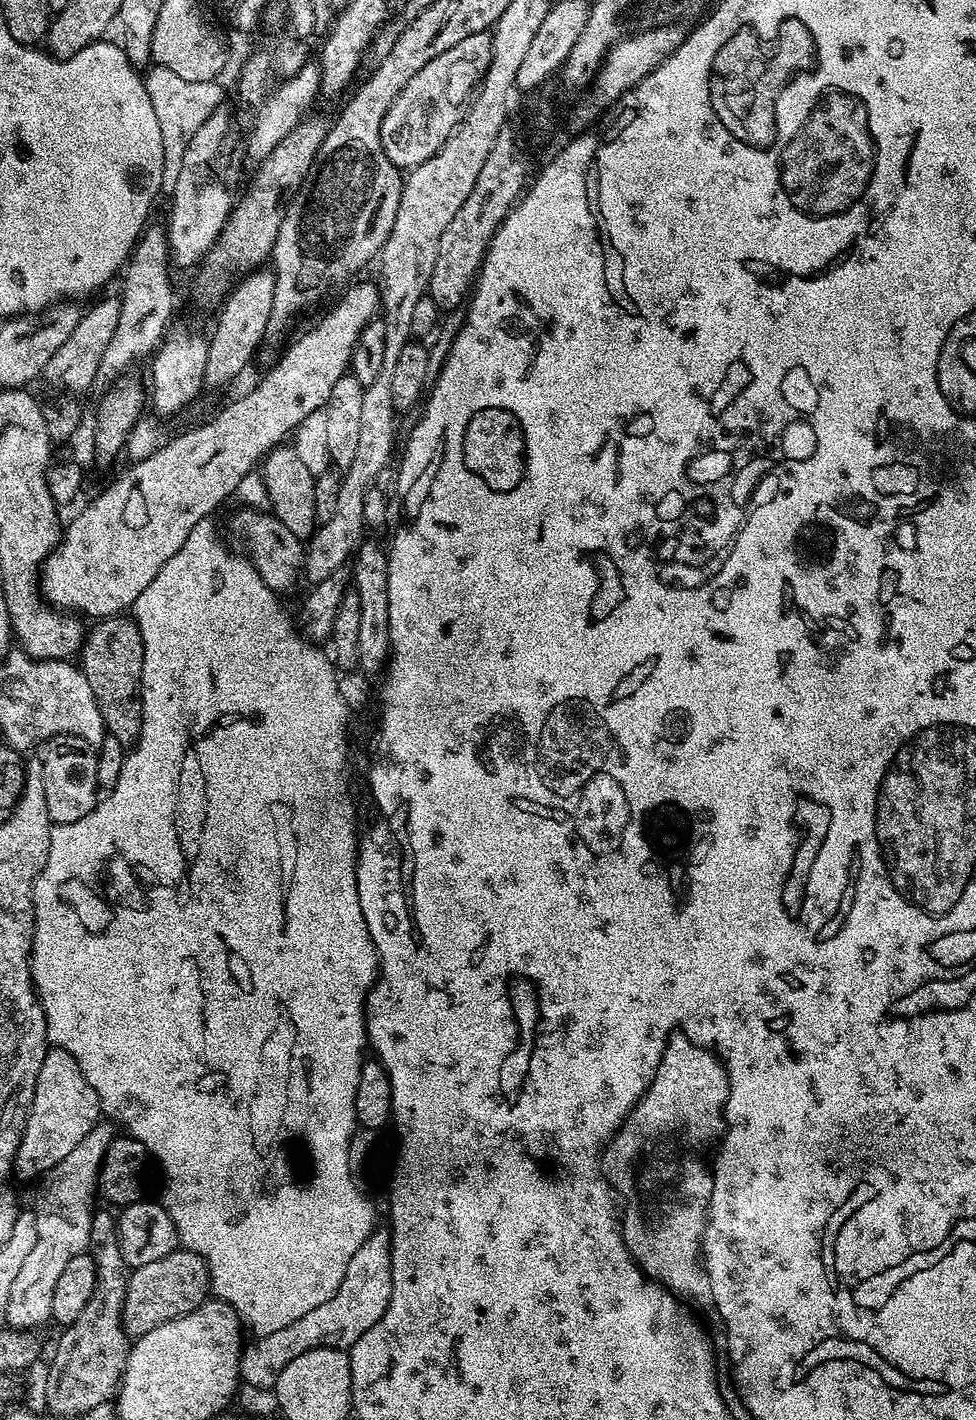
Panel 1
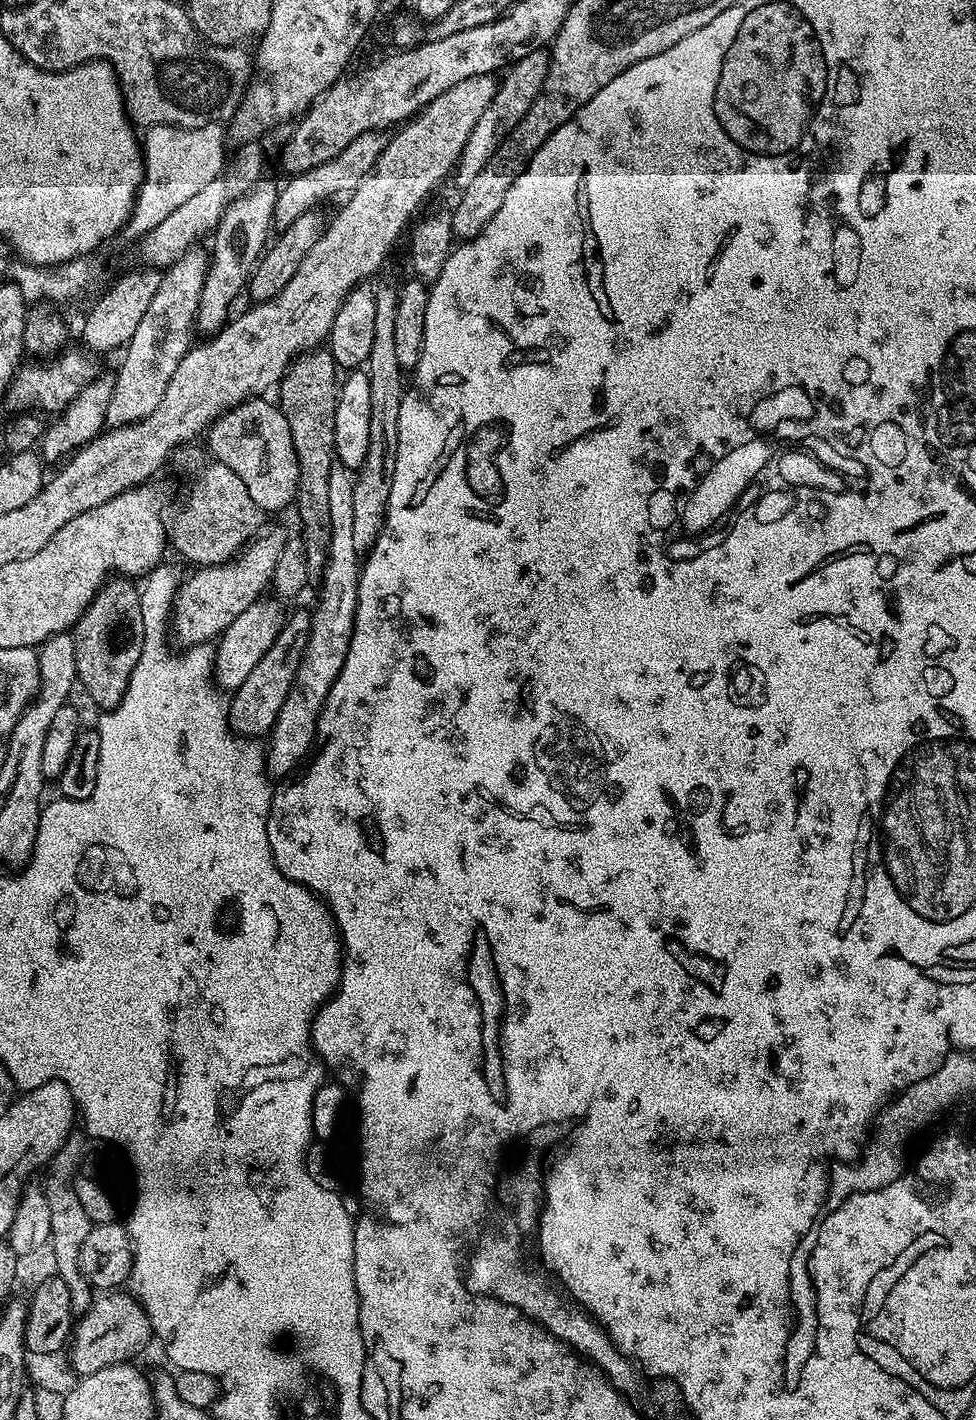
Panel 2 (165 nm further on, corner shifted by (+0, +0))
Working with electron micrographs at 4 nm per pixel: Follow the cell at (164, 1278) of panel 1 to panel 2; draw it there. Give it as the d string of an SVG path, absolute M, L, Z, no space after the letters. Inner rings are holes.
M124 1290L97 1295L87 1311L75 1321L68 1350L71 1369L77 1375L89 1376L106 1366L131 1361L147 1346L149 1340L151 1342L153 1334L150 1318L135 1296Z

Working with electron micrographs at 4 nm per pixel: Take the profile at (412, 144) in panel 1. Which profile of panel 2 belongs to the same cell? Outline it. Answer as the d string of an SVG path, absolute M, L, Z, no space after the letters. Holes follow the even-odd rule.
M383 131L367 132L350 142L346 150L342 150L334 158L314 166L308 172L297 172L281 187L276 193L276 205L272 215L273 225L277 229L283 230L290 226L290 222L295 222L297 218L302 218L302 214L313 211L323 200L328 200L331 196L343 197L351 194L360 184L360 179L367 176L376 167L378 158L382 154L386 136Z

